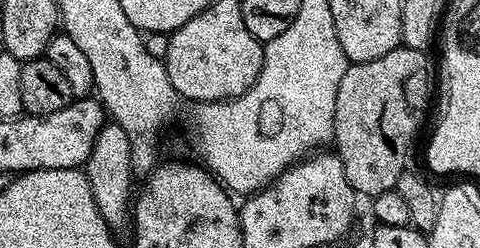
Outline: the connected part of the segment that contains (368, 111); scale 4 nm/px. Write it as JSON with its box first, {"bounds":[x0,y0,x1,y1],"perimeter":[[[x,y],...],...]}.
{"bounds":[333,46,436,198],"perimeter":[[[399,46],[388,50],[384,58],[372,58],[372,62],[350,64],[340,86],[336,90],[336,118],[334,119],[333,151],[344,166],[344,175],[359,197],[373,198],[393,192],[402,172],[407,171],[406,155],[410,143],[430,108],[430,91],[434,88],[436,68],[430,65],[429,55],[420,50]]]}

